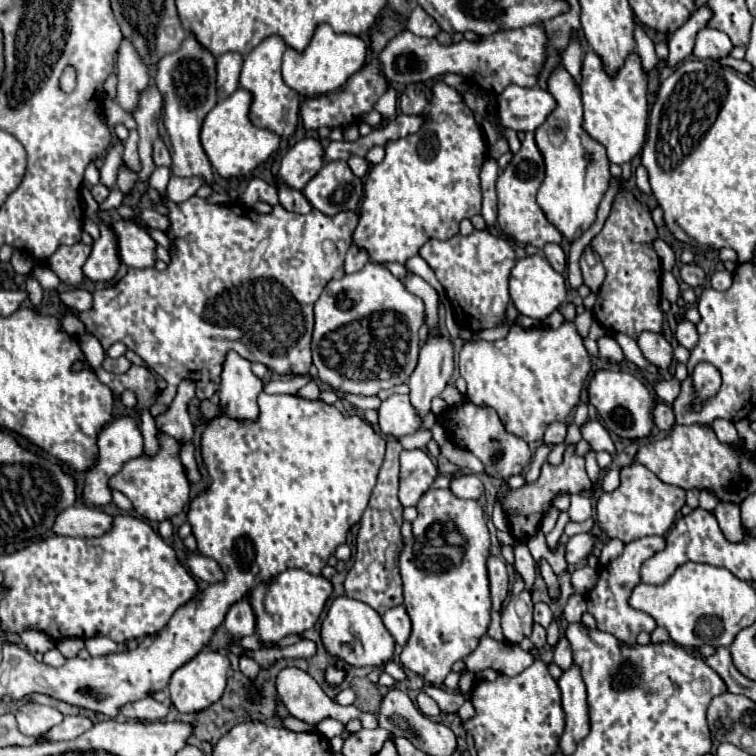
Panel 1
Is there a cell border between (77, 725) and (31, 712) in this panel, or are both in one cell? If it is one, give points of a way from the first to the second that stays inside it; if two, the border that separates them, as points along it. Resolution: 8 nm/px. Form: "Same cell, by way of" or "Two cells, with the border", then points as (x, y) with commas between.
Two cells, with the border (40, 737), (42, 733), (45, 733), (46, 731), (48, 731), (48, 729), (51, 729), (54, 725), (59, 725), (64, 720), (64, 716)

